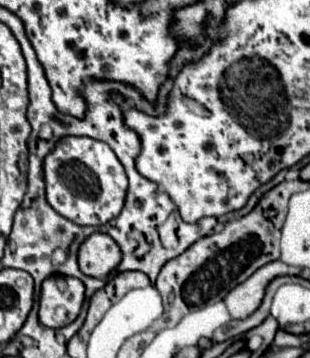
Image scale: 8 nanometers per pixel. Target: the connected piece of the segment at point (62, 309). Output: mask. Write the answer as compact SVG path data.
M51 275L43 281L39 299L39 321L45 327L59 329L73 323L81 311L85 285L75 277Z

